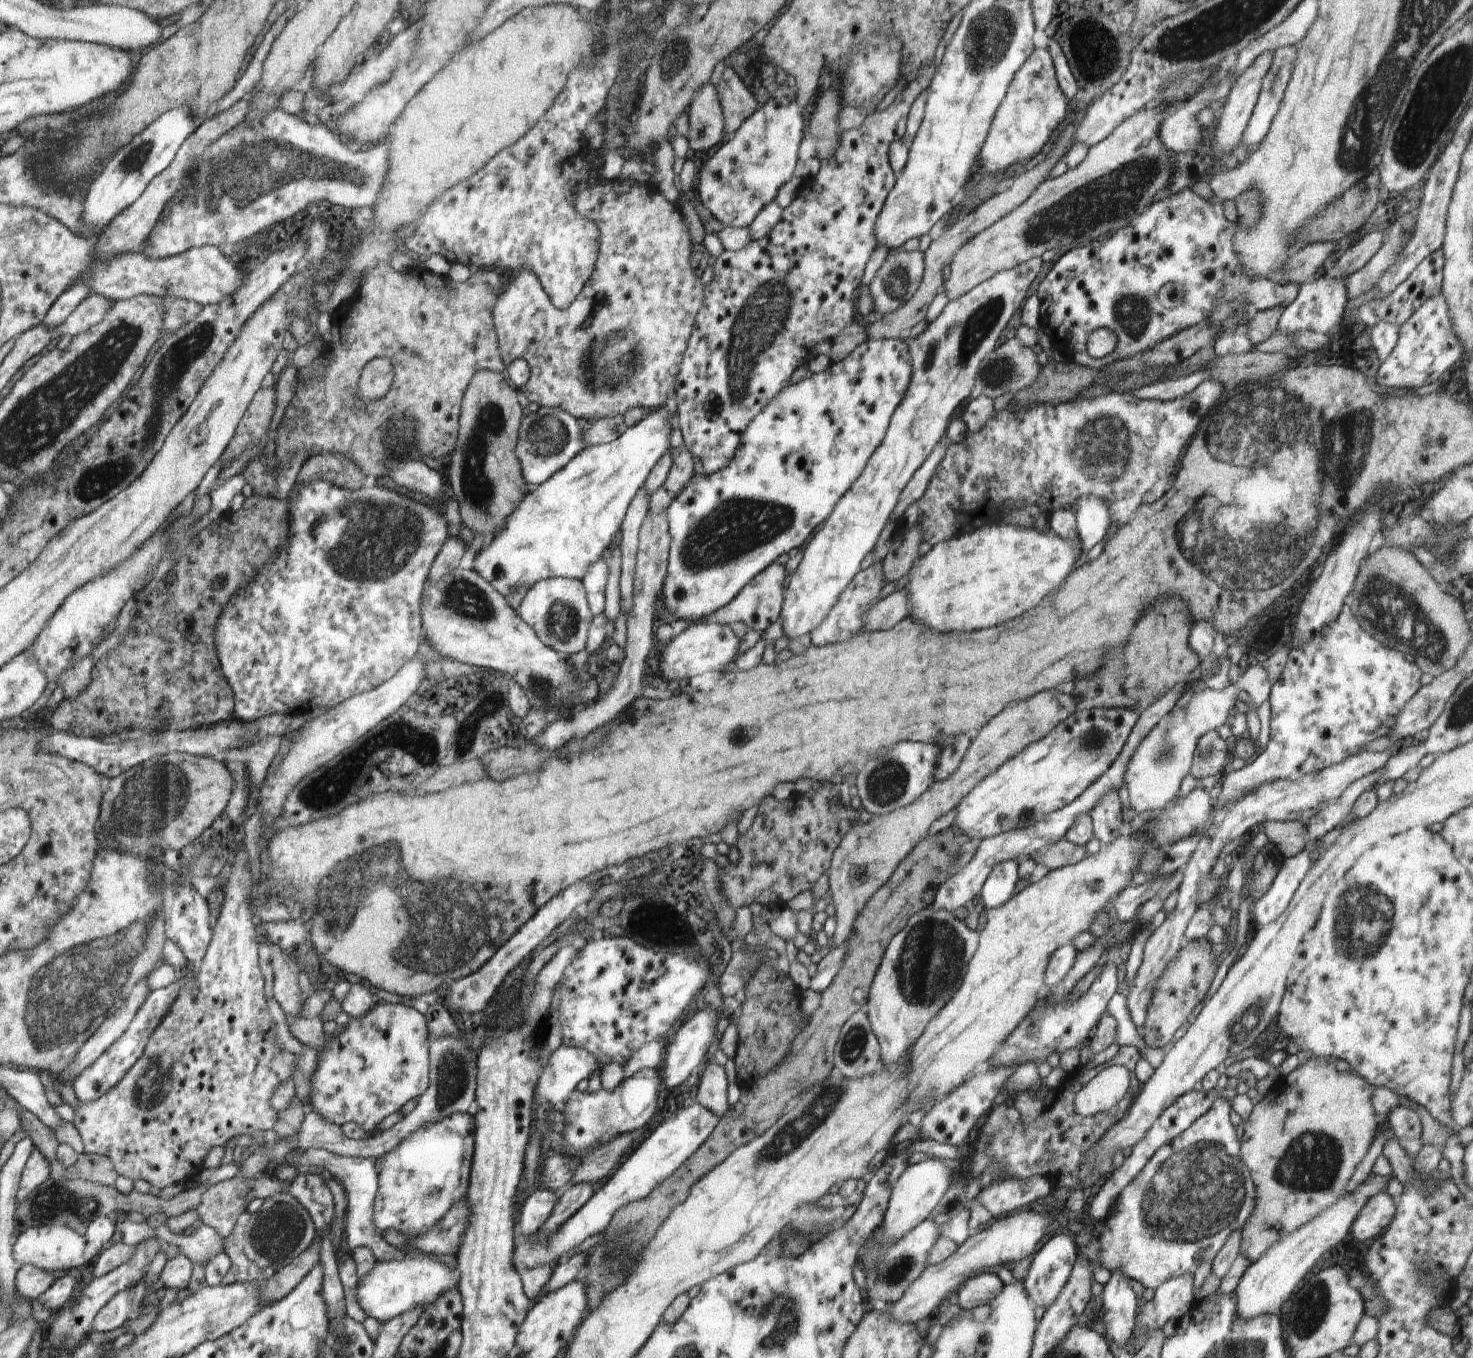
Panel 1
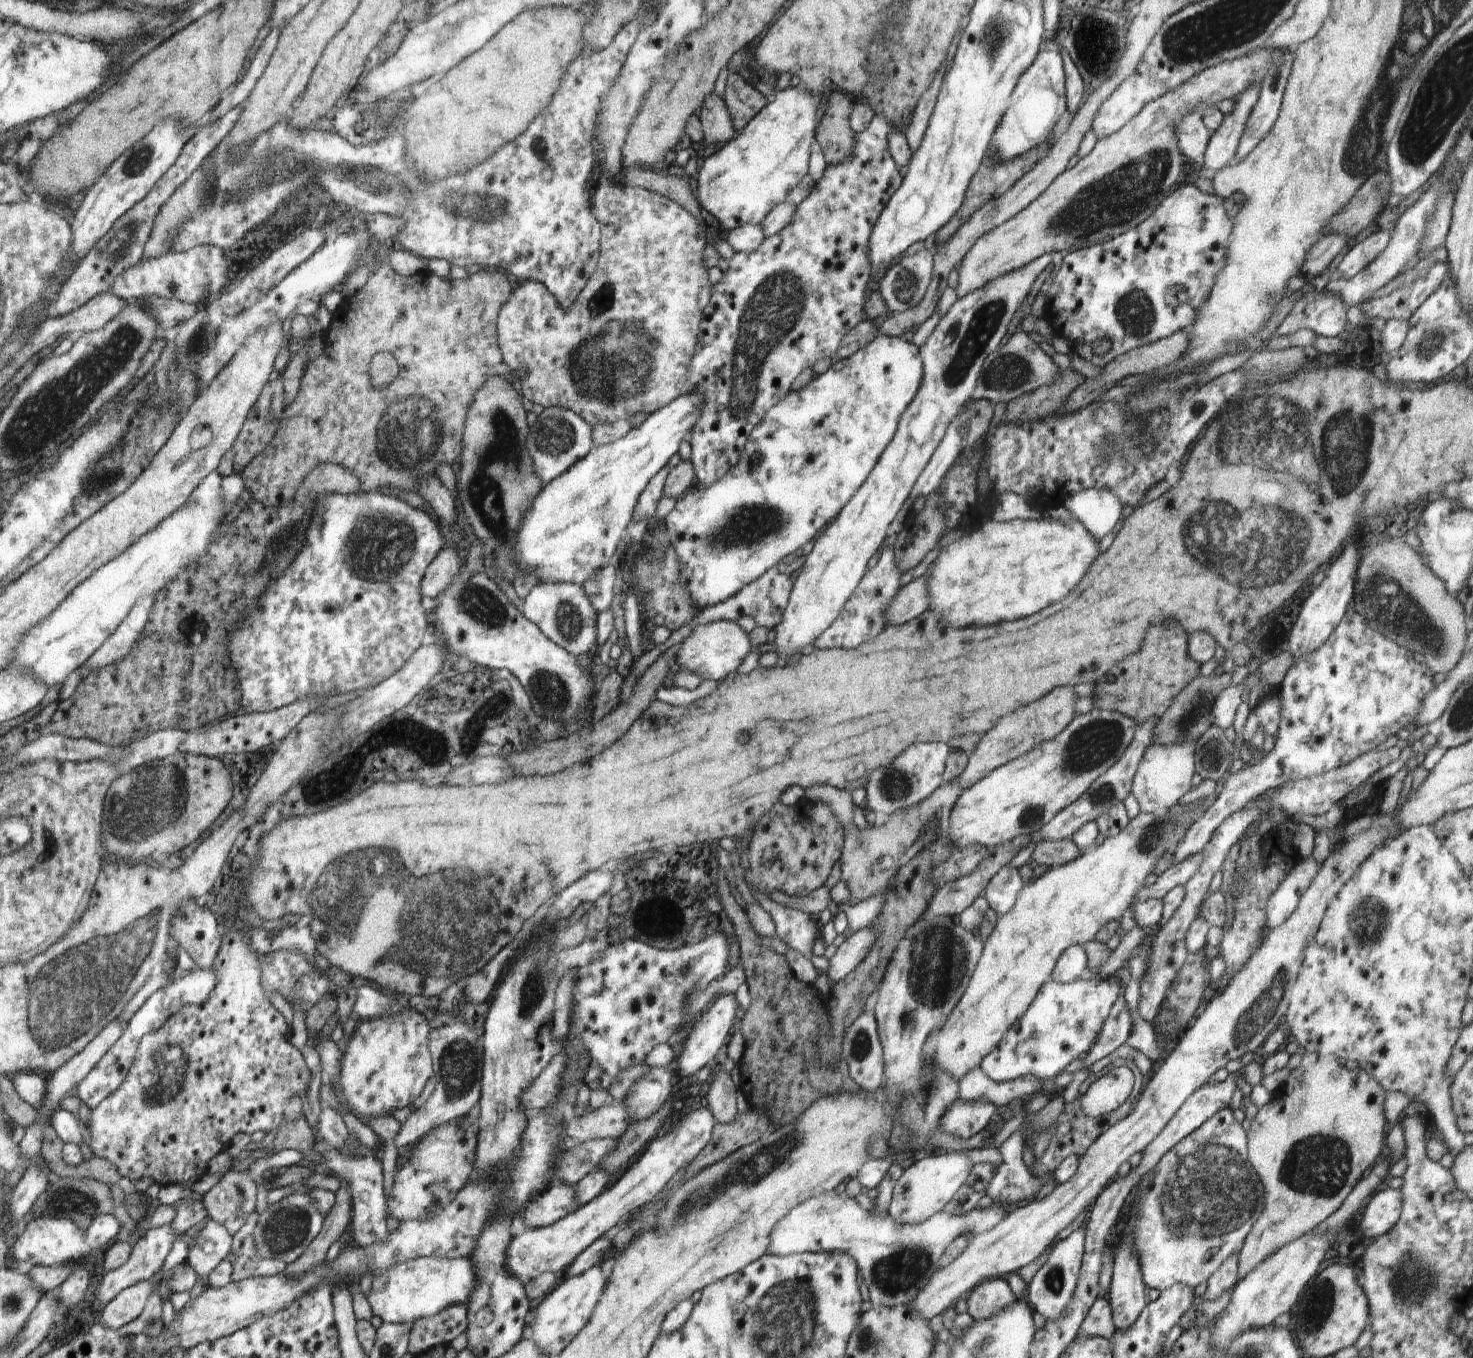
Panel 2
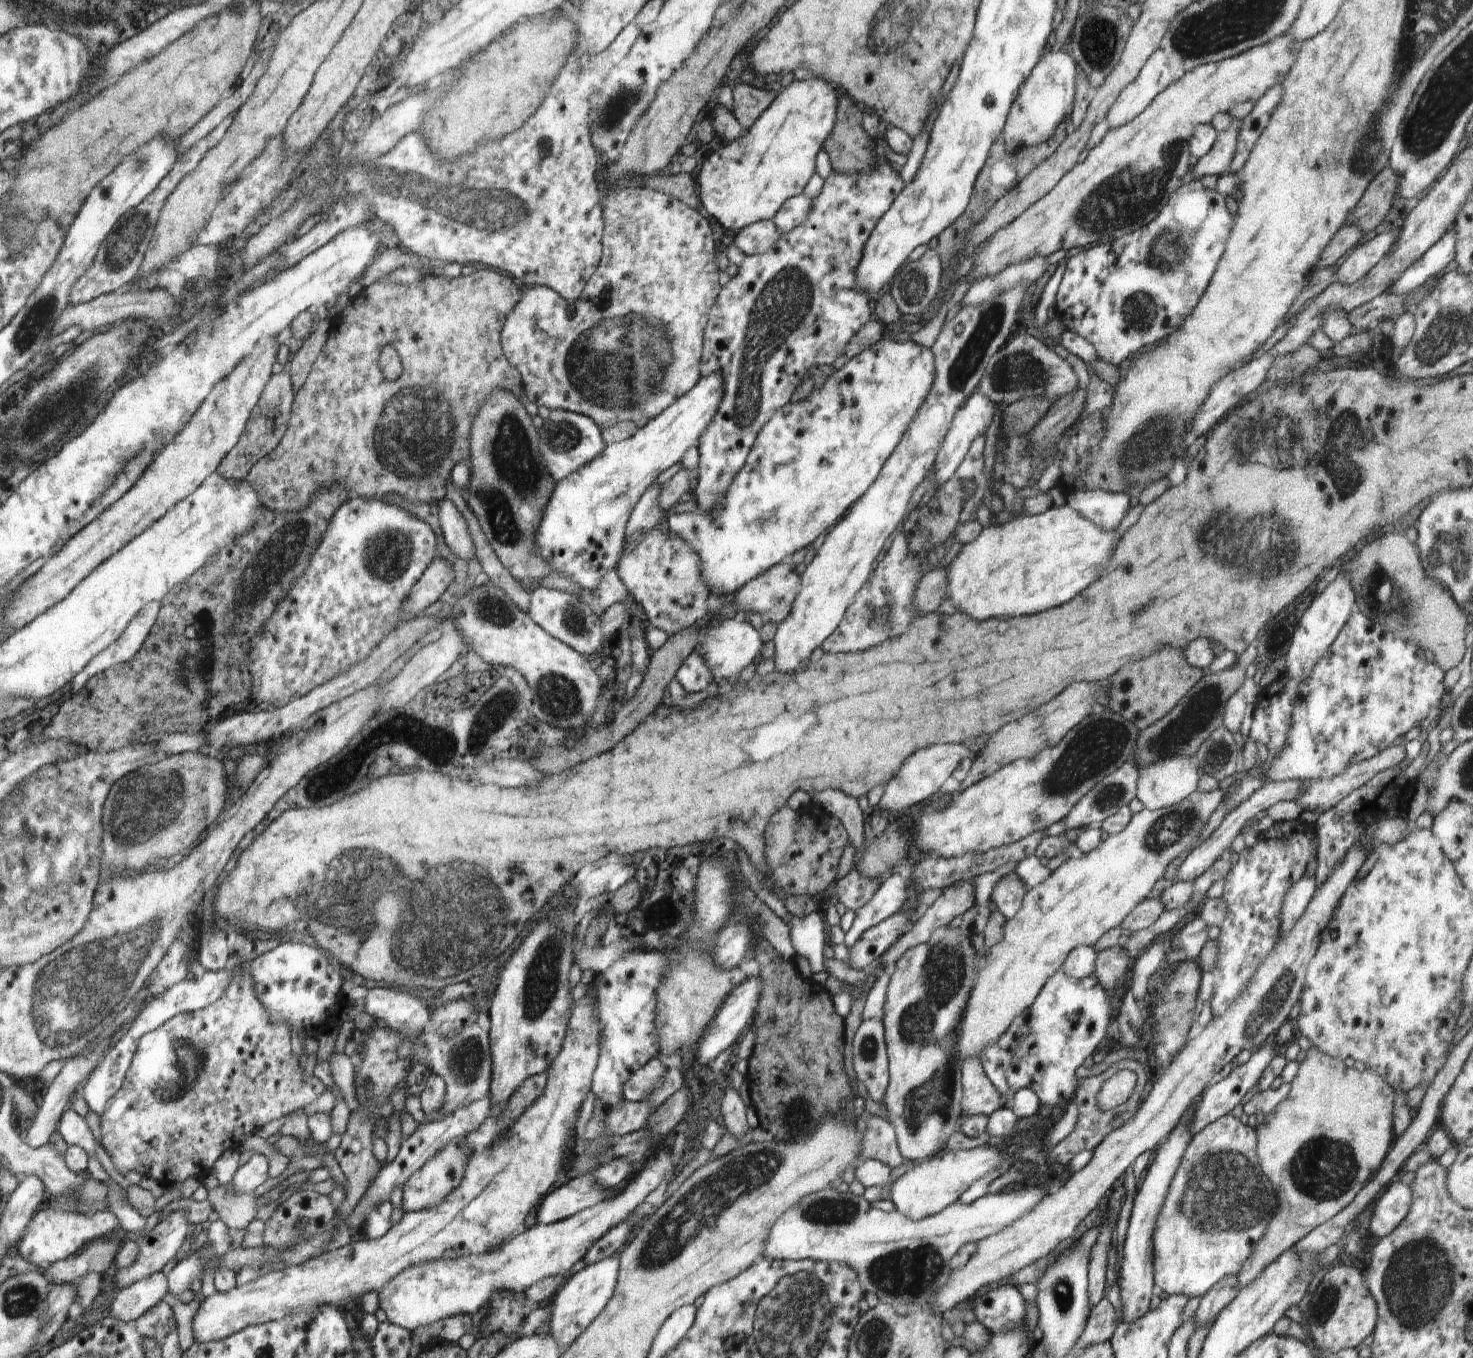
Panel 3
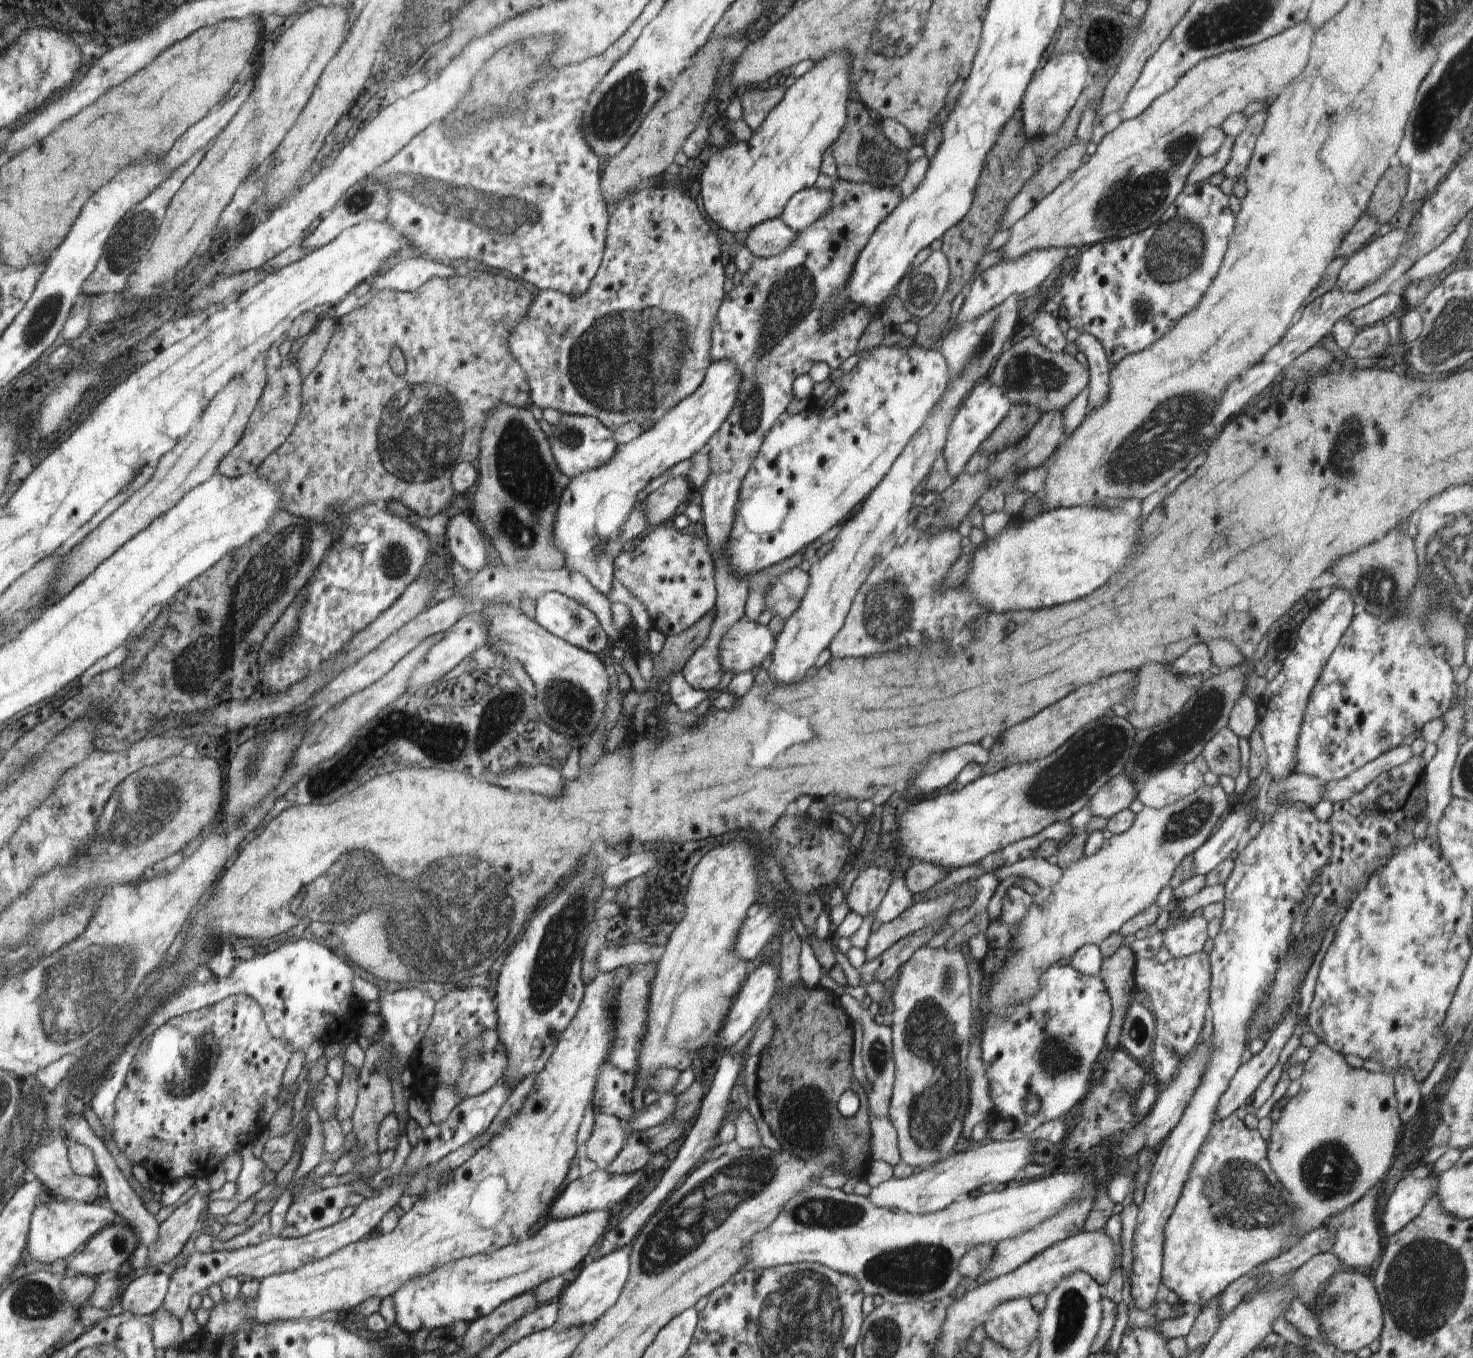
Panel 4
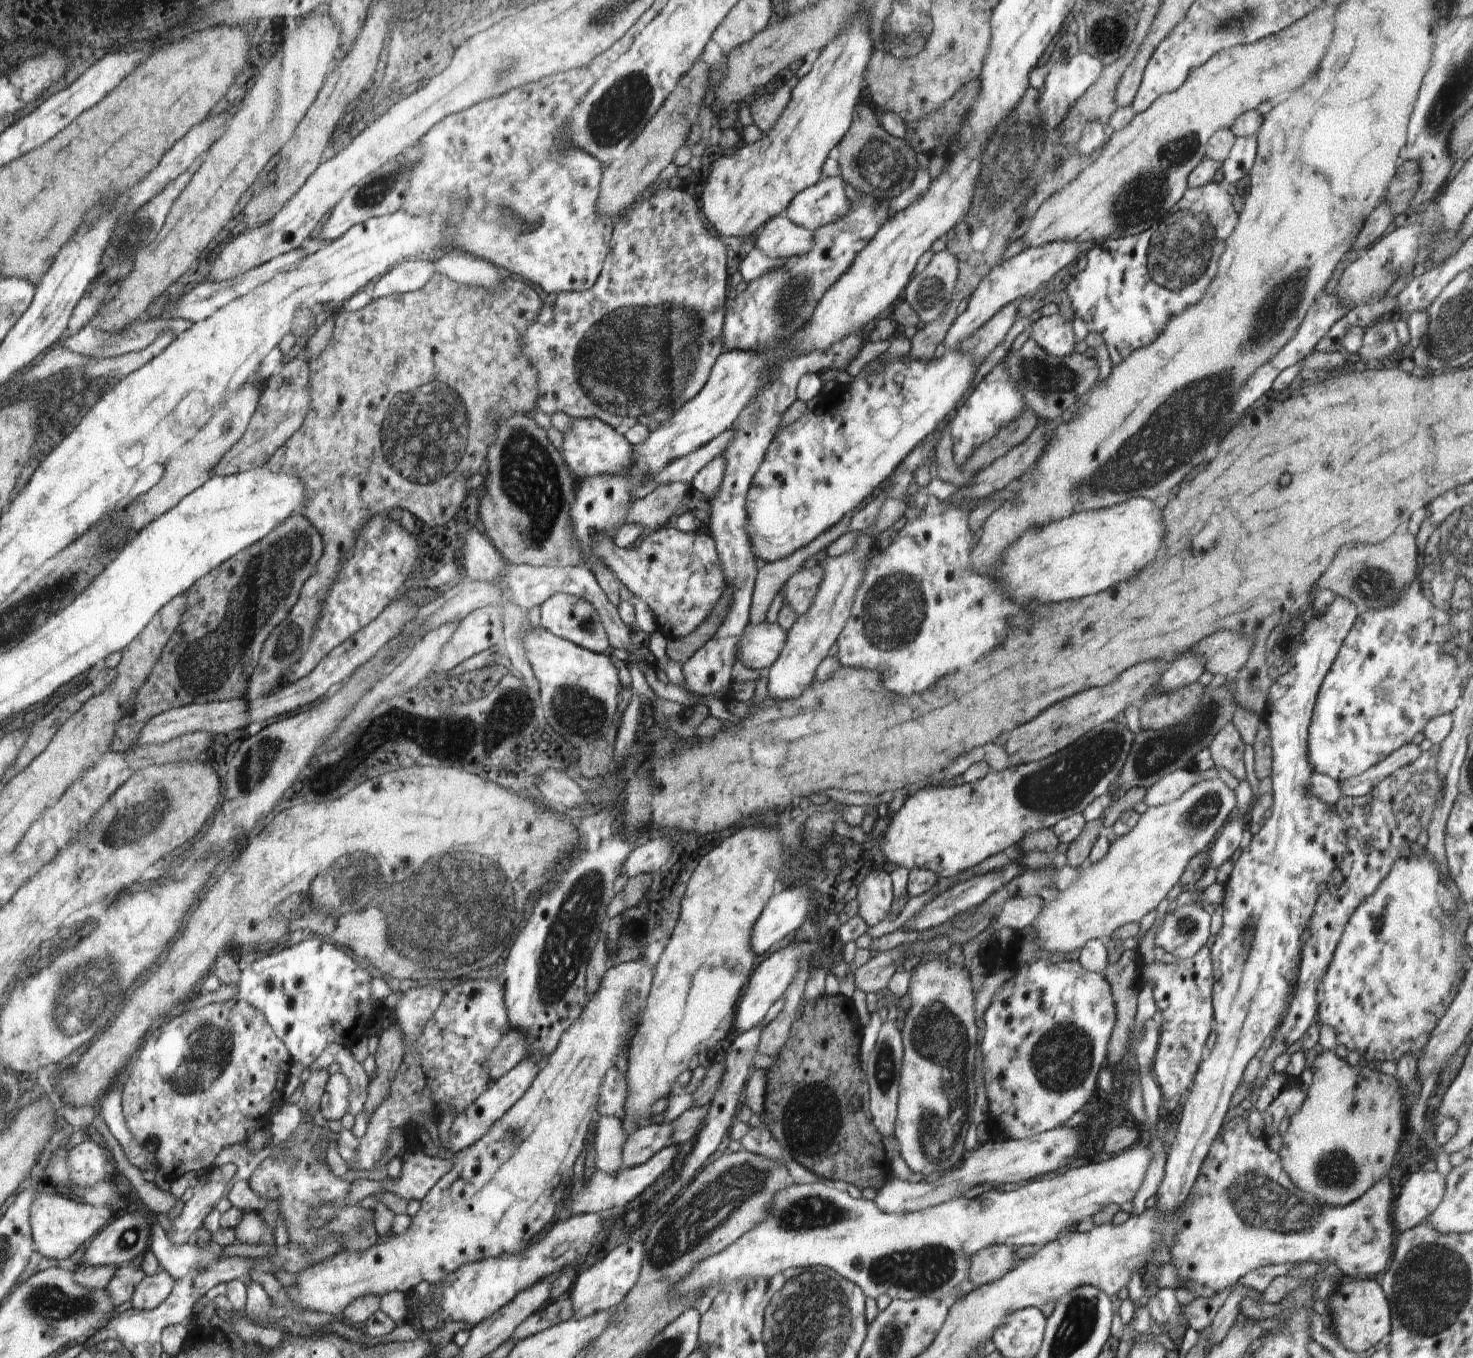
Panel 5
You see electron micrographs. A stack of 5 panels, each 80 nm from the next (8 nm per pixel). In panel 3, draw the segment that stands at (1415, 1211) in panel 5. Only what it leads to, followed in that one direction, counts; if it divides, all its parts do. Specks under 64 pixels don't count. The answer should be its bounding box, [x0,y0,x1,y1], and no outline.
[1368,1181,1412,1238]

